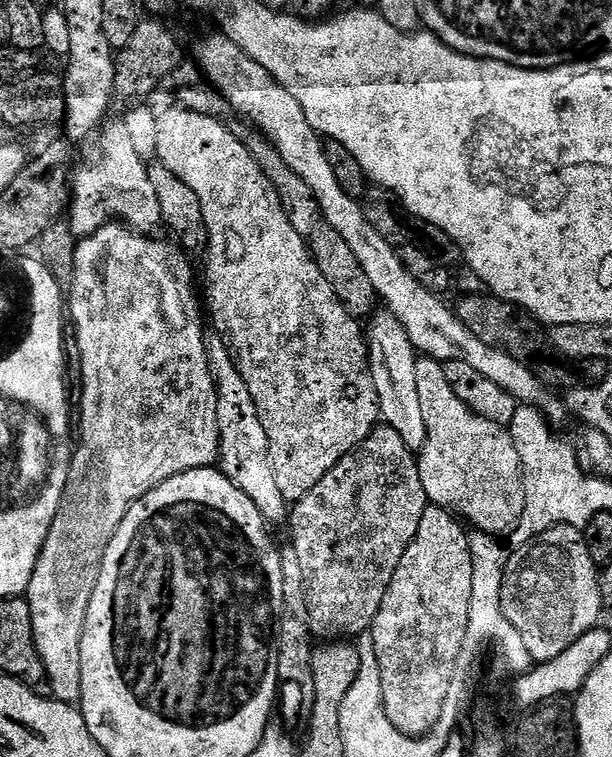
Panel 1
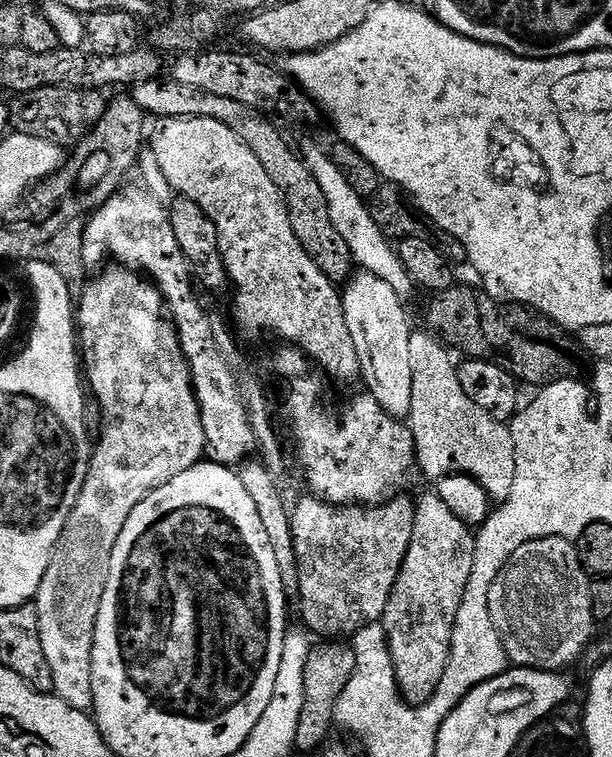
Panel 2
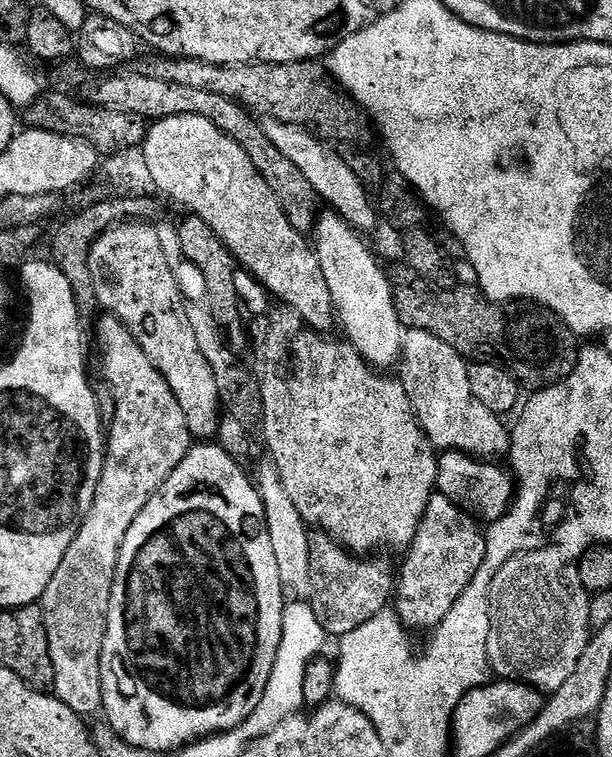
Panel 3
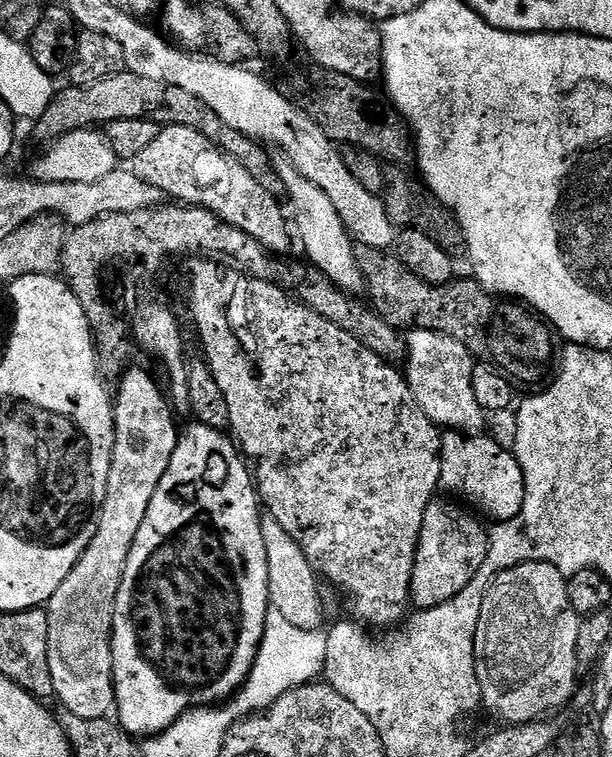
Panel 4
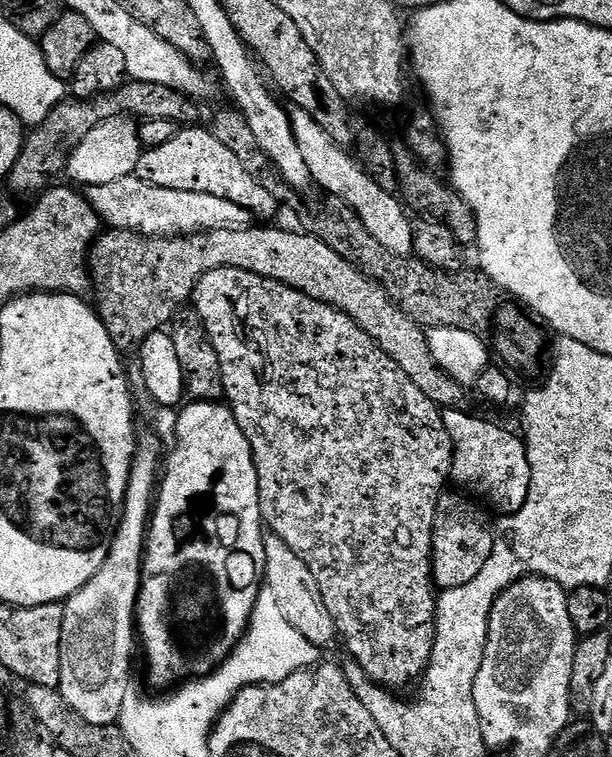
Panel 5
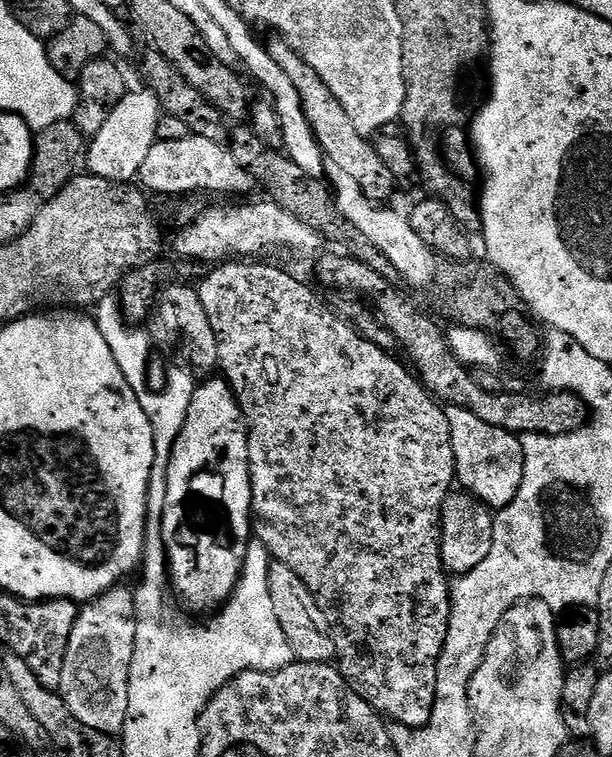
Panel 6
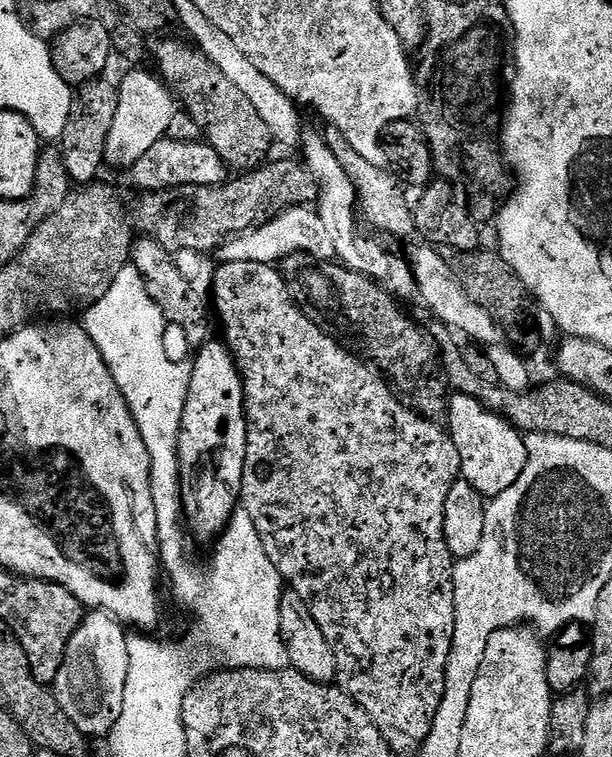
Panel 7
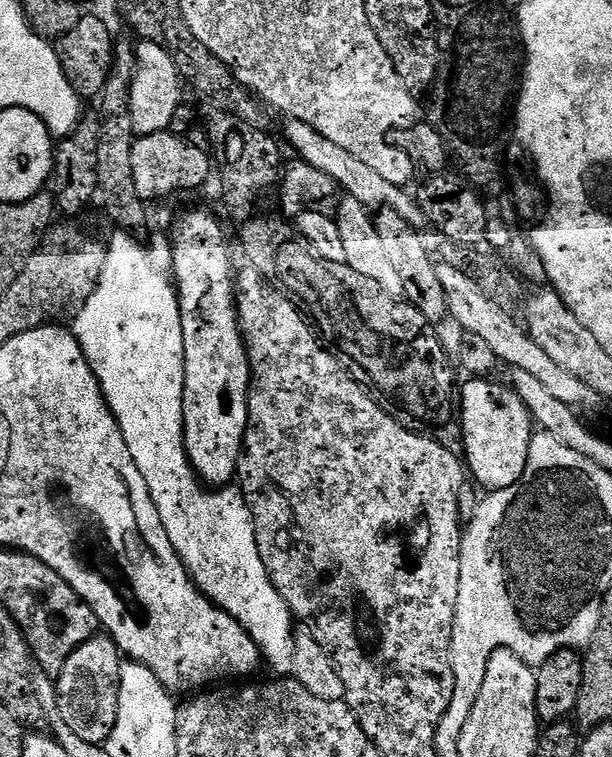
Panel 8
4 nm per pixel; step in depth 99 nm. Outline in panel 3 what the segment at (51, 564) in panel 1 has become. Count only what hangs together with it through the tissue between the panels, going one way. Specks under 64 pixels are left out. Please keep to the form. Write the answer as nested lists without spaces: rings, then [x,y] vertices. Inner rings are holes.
[[[104,314],[104,317],[96,324],[96,344],[100,347],[100,364],[104,367],[104,380],[112,387],[112,396],[116,399],[116,421],[111,421],[110,431],[106,436],[106,451],[104,454],[104,469],[102,470],[102,478],[98,482],[98,494],[94,498],[94,506],[90,510],[90,514],[84,519],[84,525],[80,527],[80,532],[76,535],[76,541],[70,546],[70,550],[66,552],[66,558],[62,562],[62,566],[58,568],[58,574],[54,574],[54,578],[50,582],[50,586],[46,586],[42,607],[44,610],[44,621],[46,622],[46,638],[50,638],[50,662],[54,662],[54,695],[61,700],[66,706],[70,706],[70,710],[74,710],[80,717],[89,718],[101,711],[104,707],[104,691],[102,690],[102,646],[106,638],[106,626],[108,625],[108,615],[110,614],[110,598],[114,590],[114,578],[116,577],[116,567],[118,566],[118,558],[120,557],[120,547],[126,538],[126,534],[130,530],[130,526],[134,522],[134,518],[138,518],[138,514],[146,506],[146,502],[151,496],[159,490],[166,482],[166,478],[170,478],[170,474],[182,463],[188,456],[188,452],[194,447],[194,437],[192,431],[188,428],[186,422],[186,414],[182,410],[182,406],[178,406],[178,398],[174,396],[174,390],[170,388],[166,382],[166,378],[153,366],[150,358],[146,358],[146,354],[140,349],[140,344],[135,336],[122,321],[116,319],[111,314]]]

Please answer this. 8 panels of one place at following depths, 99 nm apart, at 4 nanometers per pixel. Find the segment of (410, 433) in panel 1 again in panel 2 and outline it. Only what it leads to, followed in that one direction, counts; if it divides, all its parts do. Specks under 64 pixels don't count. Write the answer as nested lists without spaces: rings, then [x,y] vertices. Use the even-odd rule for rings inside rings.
[[[360,270],[347,281],[342,292],[346,326],[350,329],[350,338],[354,338],[354,350],[358,350],[360,375],[365,384],[367,395],[372,396],[390,415],[397,418],[407,418],[410,414],[410,402],[414,398],[414,374],[410,374],[410,338],[414,325],[408,321],[408,312],[404,309],[405,301],[394,294],[382,278]]]

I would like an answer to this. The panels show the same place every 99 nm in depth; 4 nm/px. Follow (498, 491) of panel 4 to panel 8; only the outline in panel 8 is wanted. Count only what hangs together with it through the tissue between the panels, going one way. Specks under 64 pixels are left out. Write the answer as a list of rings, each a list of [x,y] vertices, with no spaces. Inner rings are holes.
[[[488,378],[465,381],[460,388],[460,421],[464,427],[463,455],[467,471],[484,490],[497,492],[514,486],[524,477],[534,435],[532,415],[526,402],[507,383],[491,384],[493,381]]]

